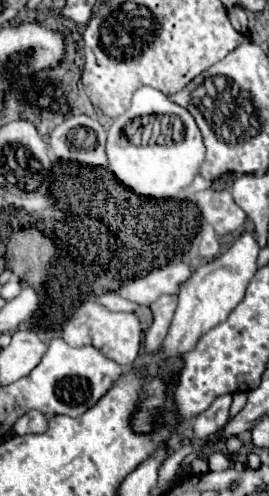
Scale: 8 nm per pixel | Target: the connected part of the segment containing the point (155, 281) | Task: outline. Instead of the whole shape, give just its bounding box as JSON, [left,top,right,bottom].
[118,262,192,306]

